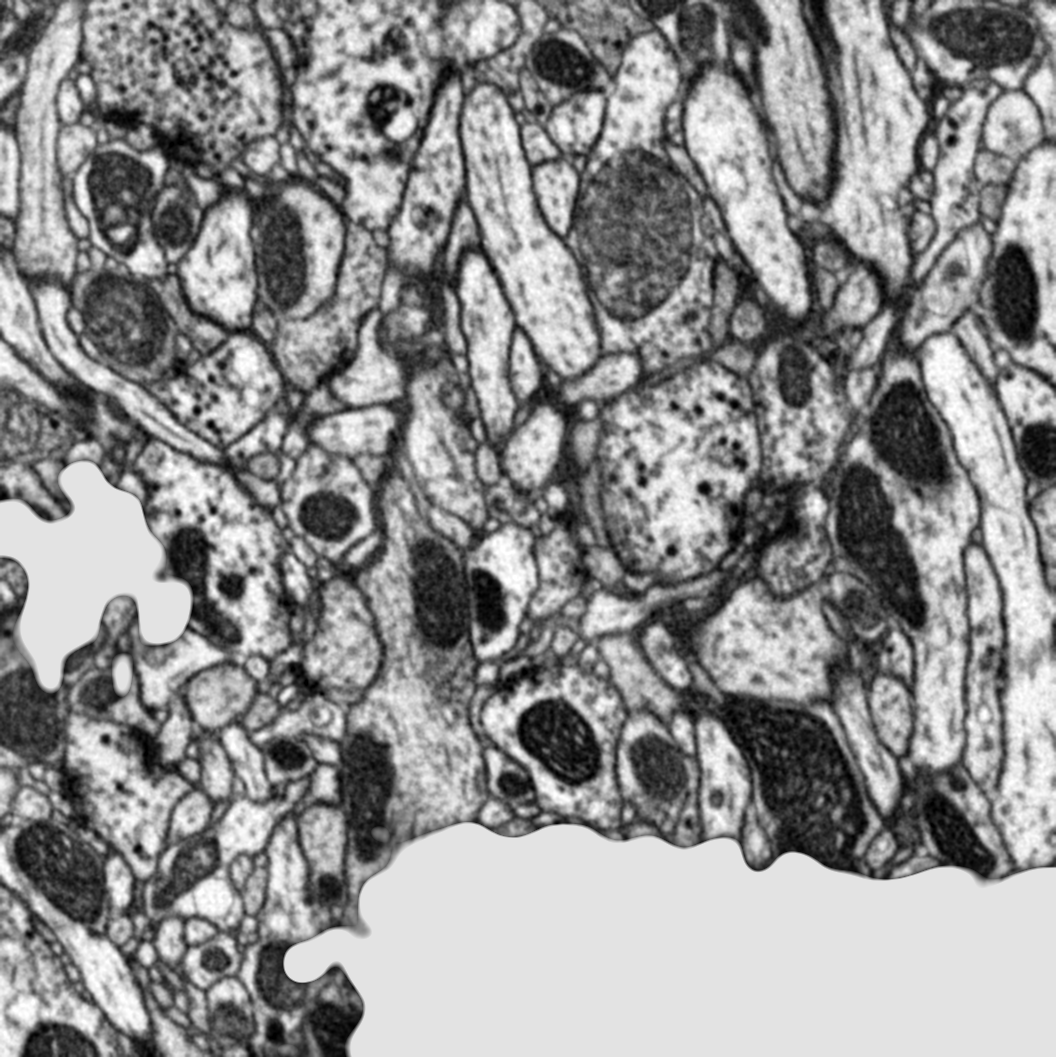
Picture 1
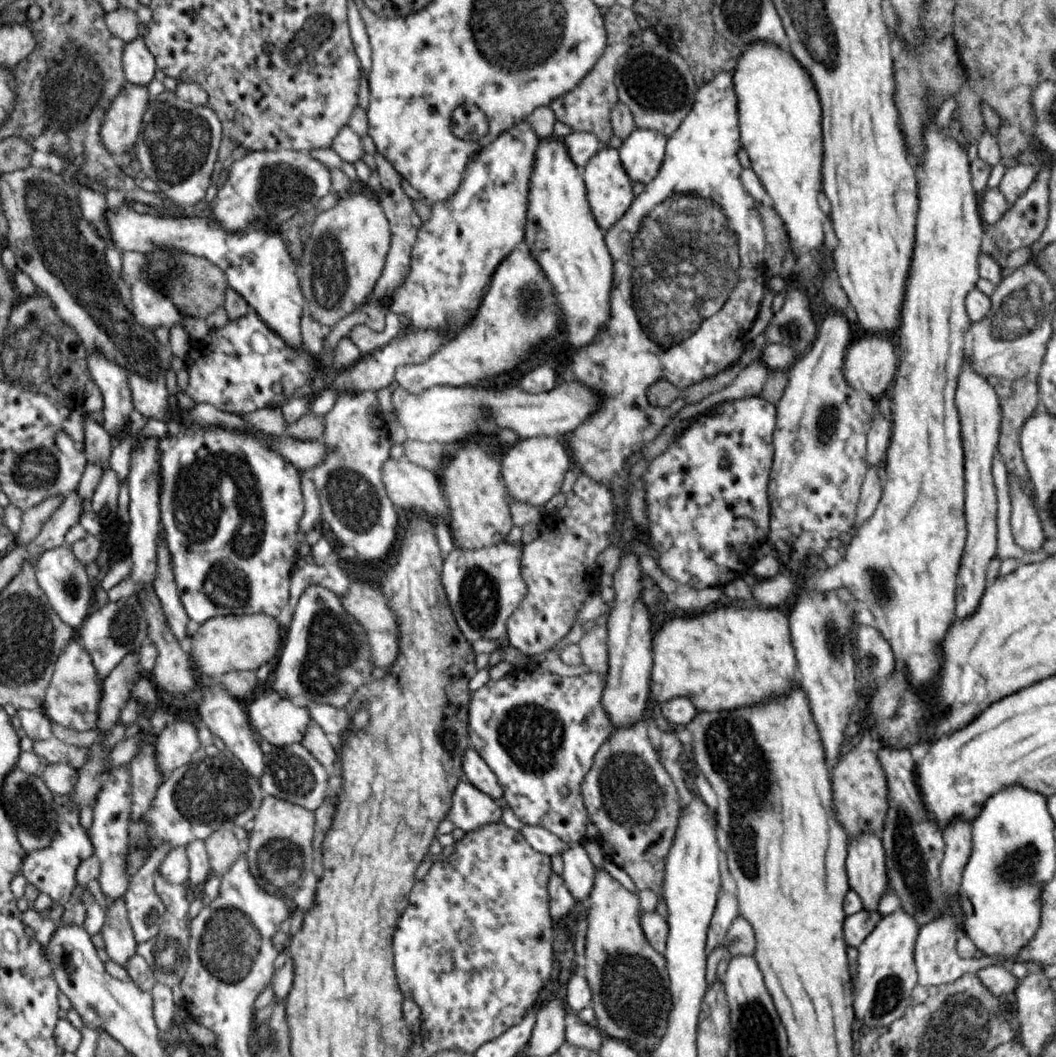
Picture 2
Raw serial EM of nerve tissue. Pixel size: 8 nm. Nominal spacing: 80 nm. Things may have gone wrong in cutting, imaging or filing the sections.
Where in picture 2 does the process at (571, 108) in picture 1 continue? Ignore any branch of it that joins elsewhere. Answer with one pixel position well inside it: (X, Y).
(642, 156)

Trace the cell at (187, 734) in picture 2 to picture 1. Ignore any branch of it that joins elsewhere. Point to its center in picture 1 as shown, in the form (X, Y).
(192, 815)

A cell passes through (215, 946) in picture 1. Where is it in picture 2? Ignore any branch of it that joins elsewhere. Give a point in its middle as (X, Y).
(146, 912)

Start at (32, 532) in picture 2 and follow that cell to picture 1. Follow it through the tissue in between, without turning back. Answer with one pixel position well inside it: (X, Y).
(21, 720)

